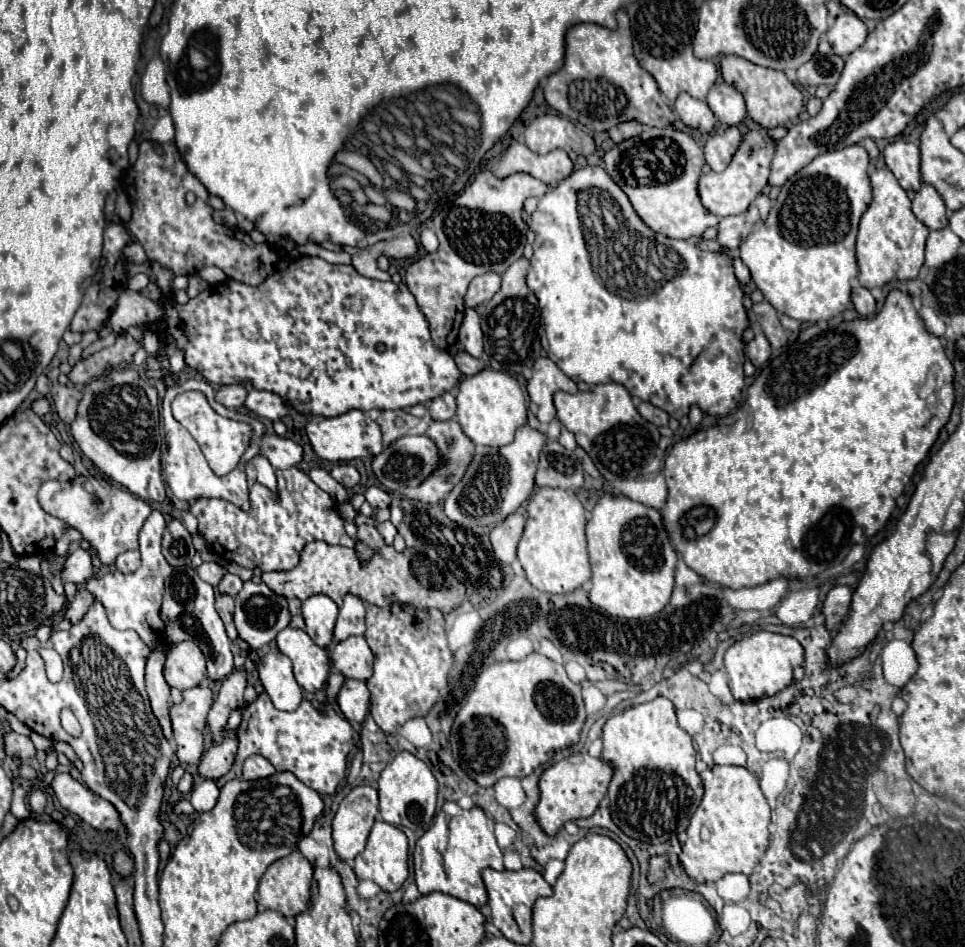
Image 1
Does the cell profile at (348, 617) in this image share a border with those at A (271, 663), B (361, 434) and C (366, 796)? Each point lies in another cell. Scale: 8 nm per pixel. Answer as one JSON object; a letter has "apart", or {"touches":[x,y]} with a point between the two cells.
{"A":"apart","B":"apart","C":"apart"}

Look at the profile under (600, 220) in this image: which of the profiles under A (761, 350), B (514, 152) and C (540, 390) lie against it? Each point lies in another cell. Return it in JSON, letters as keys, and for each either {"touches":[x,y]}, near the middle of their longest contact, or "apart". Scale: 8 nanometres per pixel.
{"A":{"touches":[744,352]},"B":{"touches":[564,178]},"C":{"touches":[561,369]}}

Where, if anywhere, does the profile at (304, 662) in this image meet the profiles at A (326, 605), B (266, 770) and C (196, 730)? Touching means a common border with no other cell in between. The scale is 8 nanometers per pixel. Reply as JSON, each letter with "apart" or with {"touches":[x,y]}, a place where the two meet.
{"A":{"touches":[313,640]},"B":"apart","C":"apart"}

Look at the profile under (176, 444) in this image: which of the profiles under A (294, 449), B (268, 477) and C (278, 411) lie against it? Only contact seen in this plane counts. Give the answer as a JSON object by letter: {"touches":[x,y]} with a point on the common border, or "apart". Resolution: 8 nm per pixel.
{"A":{"touches":[260,443]},"B":{"touches":[246,474]},"C":{"touches":[252,413]}}

